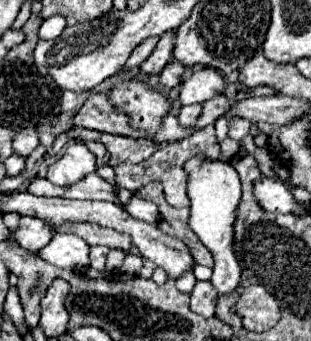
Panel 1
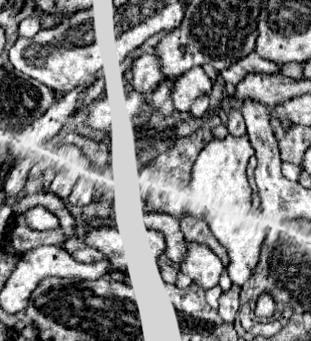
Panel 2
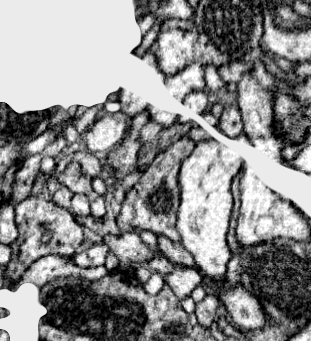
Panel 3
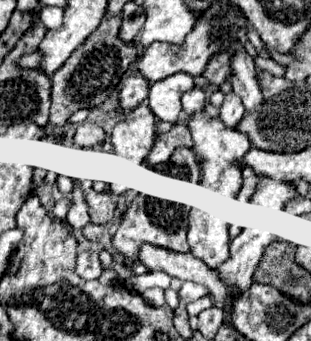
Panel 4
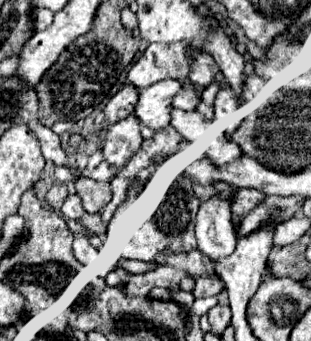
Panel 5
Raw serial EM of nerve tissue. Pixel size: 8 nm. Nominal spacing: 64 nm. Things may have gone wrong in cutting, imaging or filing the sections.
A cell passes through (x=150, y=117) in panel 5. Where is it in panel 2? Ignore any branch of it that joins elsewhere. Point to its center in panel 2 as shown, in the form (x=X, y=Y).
(x=199, y=83)

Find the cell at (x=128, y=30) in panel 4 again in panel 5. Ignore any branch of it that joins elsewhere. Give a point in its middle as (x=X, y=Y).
(x=130, y=20)

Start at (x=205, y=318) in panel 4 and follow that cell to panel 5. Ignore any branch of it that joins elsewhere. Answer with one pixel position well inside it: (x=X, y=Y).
(x=219, y=316)

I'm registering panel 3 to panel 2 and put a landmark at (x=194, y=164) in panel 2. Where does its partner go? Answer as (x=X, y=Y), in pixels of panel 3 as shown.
(x=177, y=178)

